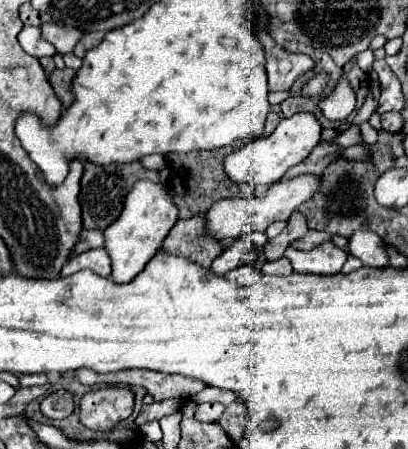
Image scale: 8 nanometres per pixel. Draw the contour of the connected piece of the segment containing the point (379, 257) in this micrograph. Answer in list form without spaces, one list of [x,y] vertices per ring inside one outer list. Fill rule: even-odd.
[[[358,230],[348,238],[348,252],[362,260],[364,266],[388,266],[384,240],[370,230]]]

